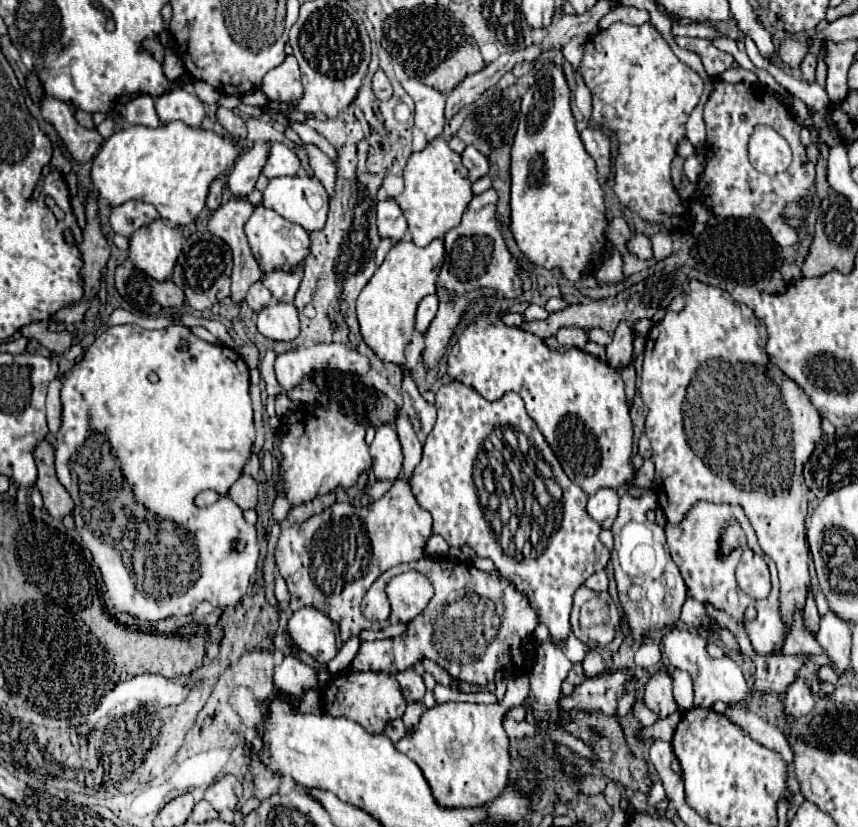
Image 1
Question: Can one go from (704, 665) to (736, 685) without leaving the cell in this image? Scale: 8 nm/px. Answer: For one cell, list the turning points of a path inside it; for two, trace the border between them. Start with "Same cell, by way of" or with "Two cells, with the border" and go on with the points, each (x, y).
Same cell, by way of (724, 667)

